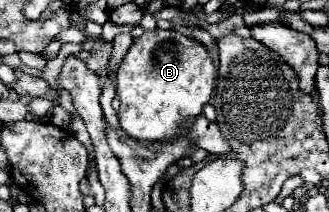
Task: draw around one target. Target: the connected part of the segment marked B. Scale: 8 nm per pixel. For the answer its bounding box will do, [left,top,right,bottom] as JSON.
[117,29,217,141]

